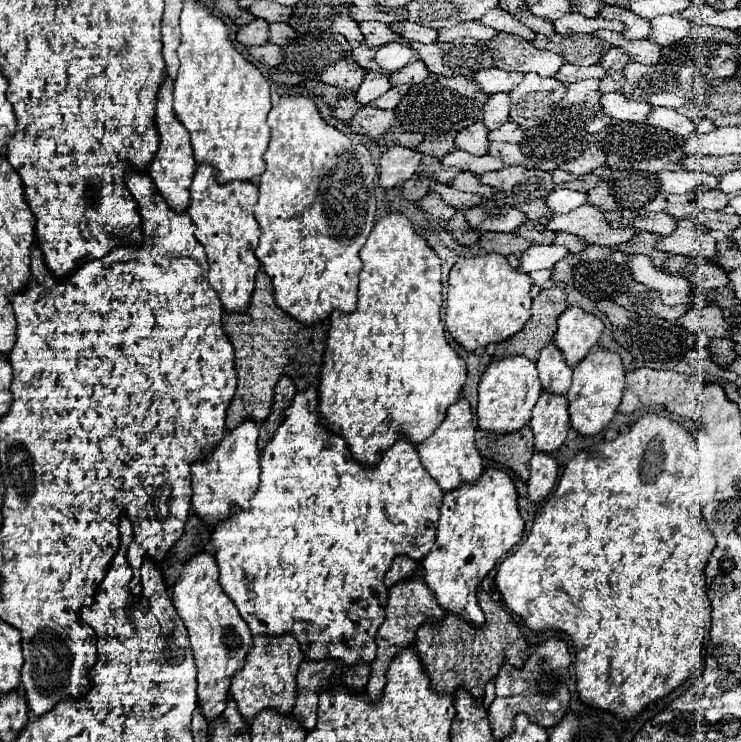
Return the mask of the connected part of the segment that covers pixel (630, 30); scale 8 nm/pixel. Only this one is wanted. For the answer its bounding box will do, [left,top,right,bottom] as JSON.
[600,5,648,41]

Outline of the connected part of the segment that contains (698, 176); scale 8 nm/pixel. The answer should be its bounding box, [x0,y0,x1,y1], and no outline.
[656,171,718,193]

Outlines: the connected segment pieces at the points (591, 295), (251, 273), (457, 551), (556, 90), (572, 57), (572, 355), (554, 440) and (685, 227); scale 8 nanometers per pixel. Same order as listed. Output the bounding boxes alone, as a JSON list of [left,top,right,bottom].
[[552,245,636,303],[188,165,260,313],[422,467,524,627],[508,73,566,129],[532,35,612,65],[554,307,604,367],[528,393,568,453],[656,219,718,259]]

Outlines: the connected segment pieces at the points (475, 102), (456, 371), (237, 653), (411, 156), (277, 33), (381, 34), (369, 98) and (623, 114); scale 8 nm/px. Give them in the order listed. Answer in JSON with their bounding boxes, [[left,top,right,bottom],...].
[[396,75,488,135],[318,213,466,467],[172,553,252,721],[378,145,422,189],[268,23,296,47],[360,21,400,49],[356,71,390,105],[600,93,652,123]]

